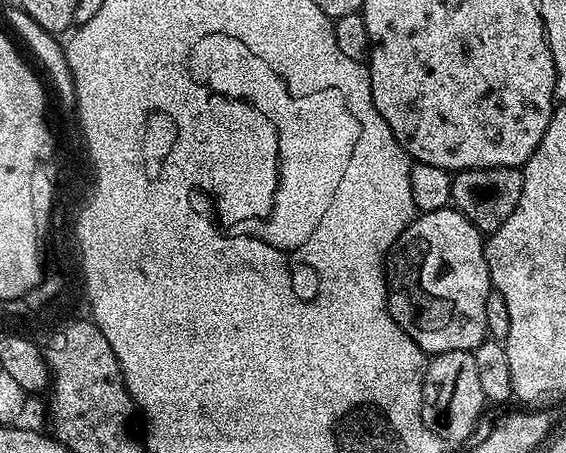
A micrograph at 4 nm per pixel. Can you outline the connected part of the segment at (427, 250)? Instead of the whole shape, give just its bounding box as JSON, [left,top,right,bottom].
[384,206,493,354]

